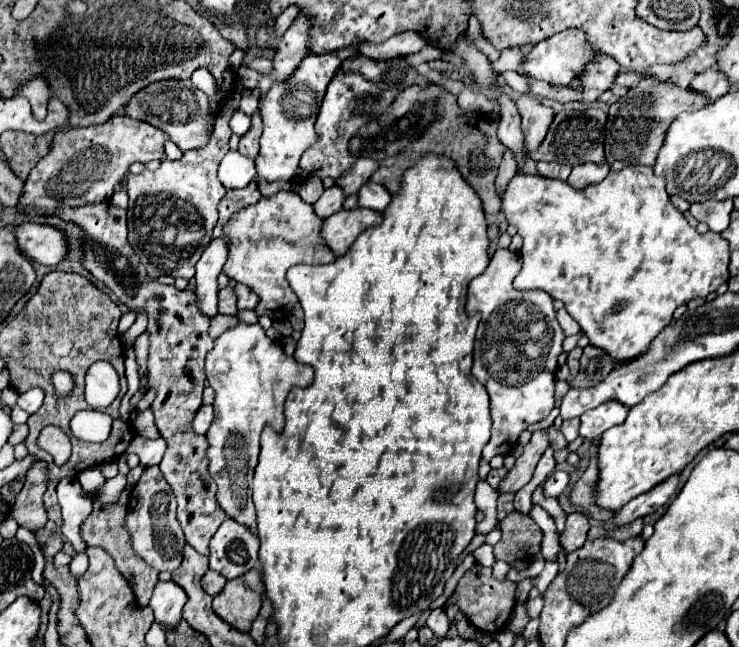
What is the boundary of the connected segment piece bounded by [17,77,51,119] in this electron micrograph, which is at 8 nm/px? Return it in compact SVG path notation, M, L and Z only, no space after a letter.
M35 77L35 79L29 79L23 87L19 87L17 95L25 95L33 107L33 115L37 119L45 119L47 115L47 99L51 97L51 91L49 91L49 85L43 77Z

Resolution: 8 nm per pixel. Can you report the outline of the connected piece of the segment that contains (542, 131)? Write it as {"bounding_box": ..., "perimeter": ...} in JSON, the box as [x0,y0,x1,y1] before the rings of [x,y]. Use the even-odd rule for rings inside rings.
{"bounding_box":[515,95,553,151],"perimeter":[[[521,95],[515,101],[515,105],[523,119],[521,127],[525,133],[527,151],[535,151],[547,135],[547,129],[551,125],[551,117],[553,117],[553,109],[543,105],[539,99],[535,99],[531,95]]]}

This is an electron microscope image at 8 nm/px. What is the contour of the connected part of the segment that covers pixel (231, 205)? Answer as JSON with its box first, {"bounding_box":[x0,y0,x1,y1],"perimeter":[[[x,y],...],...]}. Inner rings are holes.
{"bounding_box":[213,181,261,238],"perimeter":[[[251,181],[245,189],[227,191],[225,197],[223,197],[221,203],[219,203],[219,221],[217,221],[213,230],[213,238],[221,236],[221,227],[231,219],[231,215],[235,215],[235,213],[237,213],[239,209],[243,209],[243,207],[249,207],[249,205],[255,203],[259,197],[261,197],[261,193],[259,193],[255,181]]]}

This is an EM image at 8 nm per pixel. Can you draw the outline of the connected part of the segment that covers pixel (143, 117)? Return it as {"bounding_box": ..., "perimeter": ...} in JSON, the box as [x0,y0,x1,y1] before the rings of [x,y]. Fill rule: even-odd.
{"bounding_box":[123,79,213,151],"perimeter":[[[163,79],[159,83],[149,83],[143,91],[137,91],[137,95],[129,99],[123,111],[131,119],[159,127],[181,151],[203,147],[213,131],[213,123],[207,119],[207,95],[199,91],[191,79]]]}

